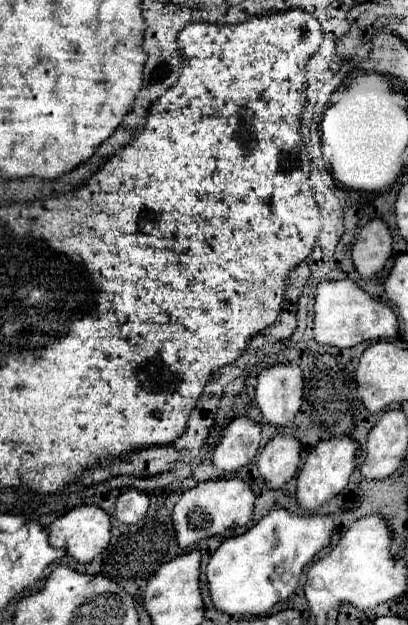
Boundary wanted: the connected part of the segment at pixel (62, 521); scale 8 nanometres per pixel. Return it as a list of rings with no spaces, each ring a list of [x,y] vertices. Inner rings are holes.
[[[96,503],[78,505],[78,507],[70,509],[68,513],[64,513],[60,519],[56,519],[50,525],[50,543],[52,543],[52,547],[66,549],[68,555],[74,557],[82,565],[88,565],[98,553],[102,553],[108,547],[110,537],[112,537],[112,533],[110,533],[110,517]]]

